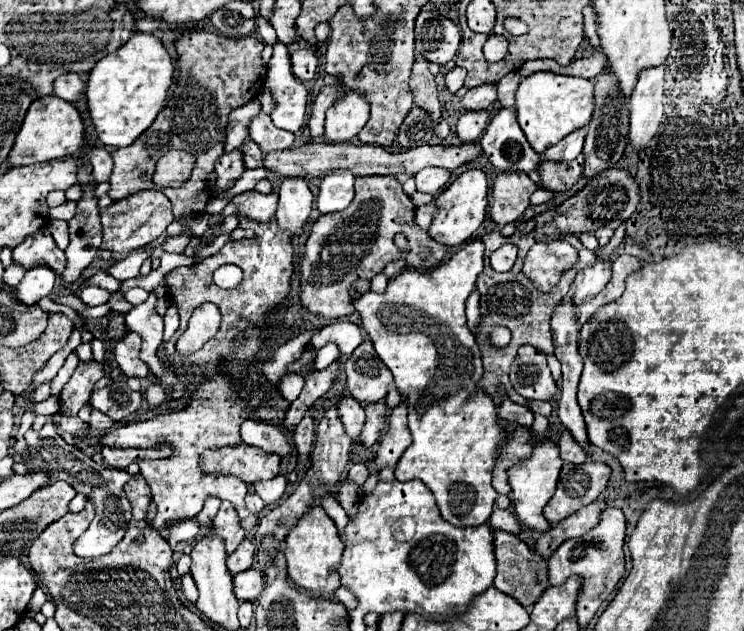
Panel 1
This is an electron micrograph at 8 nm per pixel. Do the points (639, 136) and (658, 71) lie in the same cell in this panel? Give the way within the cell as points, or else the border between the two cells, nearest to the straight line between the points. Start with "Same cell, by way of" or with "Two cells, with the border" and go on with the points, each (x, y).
Same cell, by way of (647, 104)

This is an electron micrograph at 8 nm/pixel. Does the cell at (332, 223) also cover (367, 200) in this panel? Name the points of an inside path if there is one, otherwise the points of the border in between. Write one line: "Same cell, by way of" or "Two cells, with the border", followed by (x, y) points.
Same cell, by way of (353, 218)

